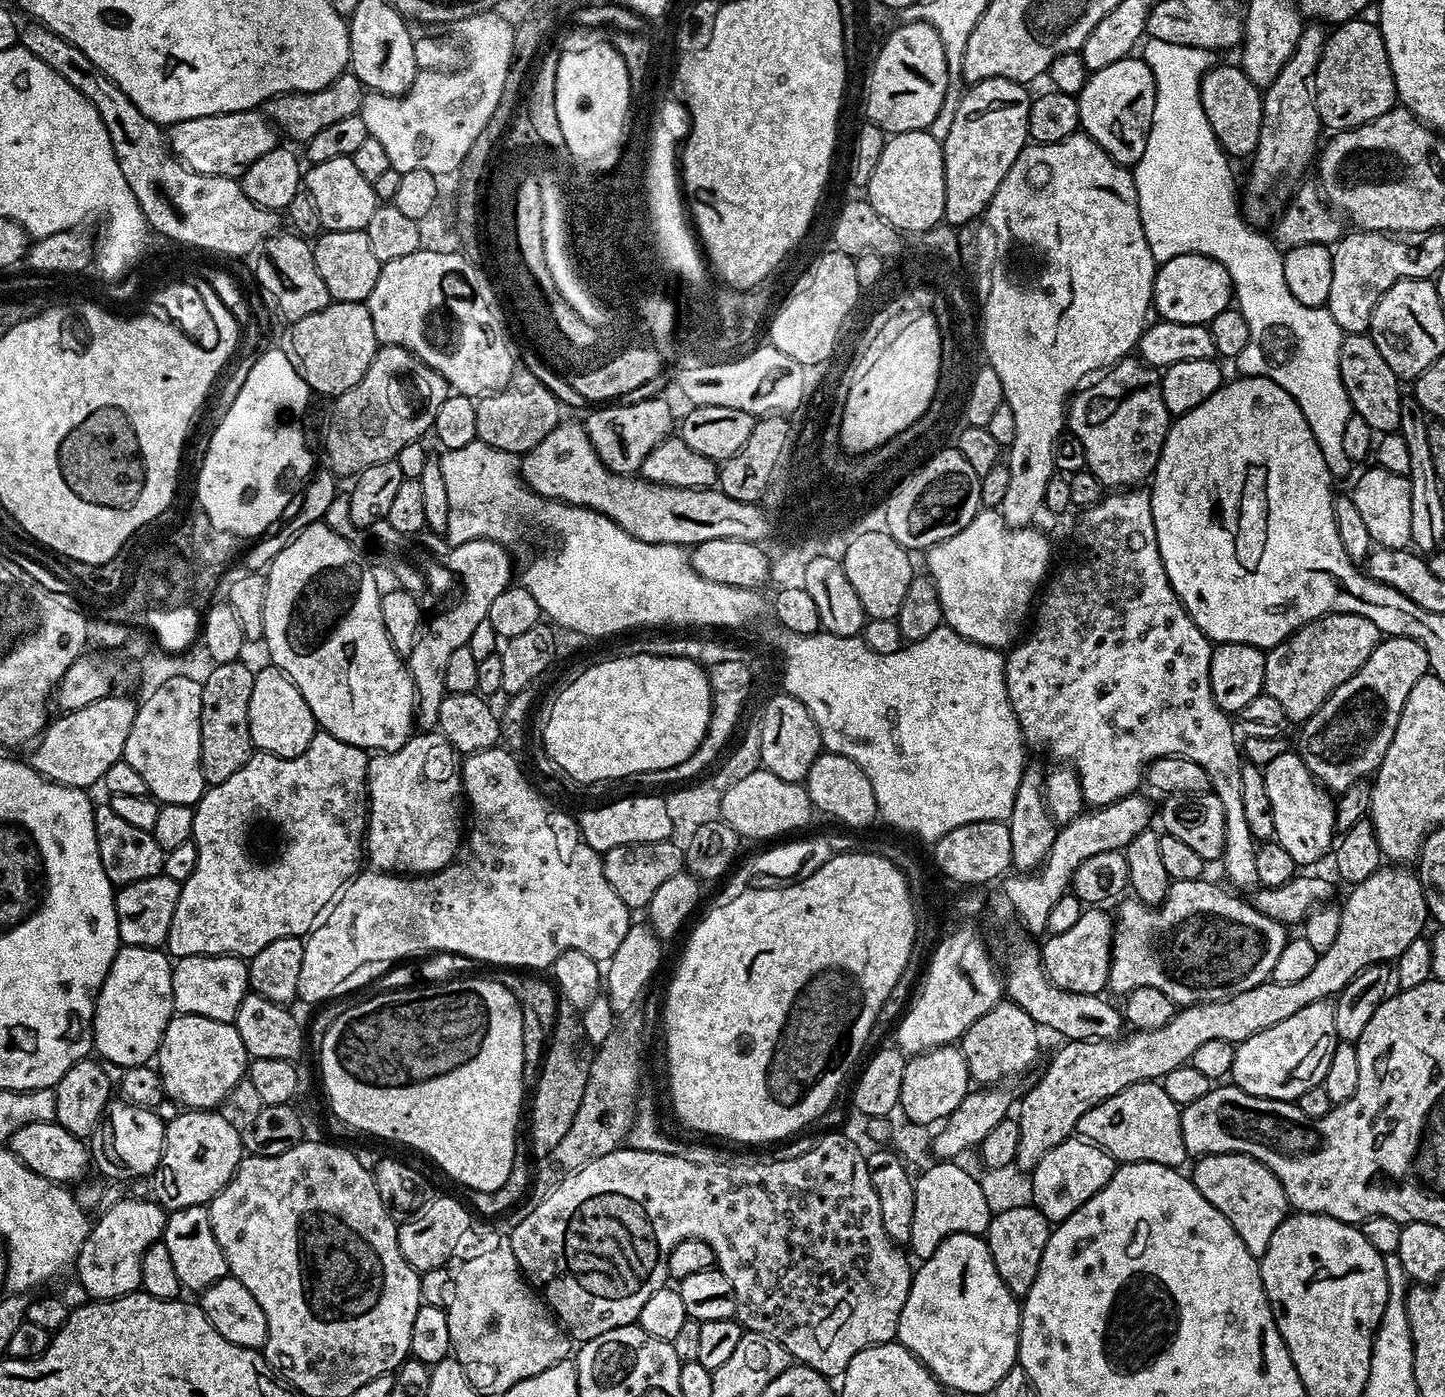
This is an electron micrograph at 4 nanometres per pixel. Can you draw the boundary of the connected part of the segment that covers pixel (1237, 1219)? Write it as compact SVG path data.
M1237 1152L1226 1154L1210 1154L1201 1156L1190 1171L1192 1185L1234 1226L1238 1238L1246 1242L1246 1250L1254 1257L1266 1254L1266 1246L1270 1246L1270 1238L1274 1238L1274 1230L1289 1215L1290 1205L1278 1178L1266 1165L1249 1156Z

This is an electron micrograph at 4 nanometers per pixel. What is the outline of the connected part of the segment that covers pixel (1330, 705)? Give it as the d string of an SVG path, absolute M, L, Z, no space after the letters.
M1401 636L1381 639L1358 671L1346 678L1346 682L1342 682L1342 686L1326 698L1324 705L1309 720L1303 721L1298 751L1313 778L1323 784L1329 793L1339 794L1360 780L1371 777L1380 767L1394 738L1394 730L1398 730L1398 718L1402 718L1402 706L1406 706L1406 698L1410 698L1410 690L1414 690L1414 682L1429 675L1429 672L1428 655L1418 642Z

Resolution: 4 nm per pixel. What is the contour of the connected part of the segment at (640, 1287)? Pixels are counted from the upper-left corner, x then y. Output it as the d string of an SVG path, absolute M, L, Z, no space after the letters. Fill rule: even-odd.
M842 1134L817 1139L812 1148L798 1158L790 1158L786 1162L774 1162L768 1158L754 1166L737 1166L733 1162L696 1165L688 1161L686 1156L651 1153L650 1150L621 1146L602 1158L594 1158L594 1162L580 1168L572 1176L567 1176L548 1195L546 1202L534 1206L534 1214L526 1214L522 1222L511 1225L510 1239L514 1258L525 1280L537 1293L542 1294L544 1303L558 1317L569 1337L573 1341L583 1342L598 1338L598 1334L606 1334L606 1330L618 1330L618 1326L637 1323L642 1306L646 1306L646 1296L665 1287L670 1250L674 1250L674 1246L678 1246L678 1242L686 1238L698 1238L706 1242L710 1250L714 1250L715 1267L726 1274L726 1278L730 1278L730 1286L734 1286L736 1295L736 1316L747 1331L766 1334L766 1338L782 1345L793 1361L818 1370L823 1376L840 1378L843 1377L846 1366L850 1366L850 1358L854 1358L854 1354L875 1344L890 1344L896 1340L902 1306L906 1306L914 1275L913 1265L908 1265L909 1257L905 1249L892 1241L886 1234L886 1226L882 1226L882 1210L878 1207L878 1194L874 1194L874 1182L870 1182L871 1173L867 1155Z

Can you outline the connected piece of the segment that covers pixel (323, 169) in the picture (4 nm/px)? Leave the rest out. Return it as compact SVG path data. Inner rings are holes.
M351 156L311 165L303 173L302 188L310 194L310 198L314 198L314 206L318 206L321 229L330 232L363 230L378 206L372 181L362 178L362 173L354 167Z

